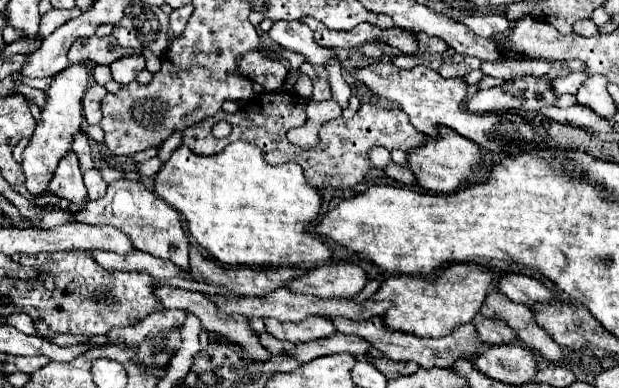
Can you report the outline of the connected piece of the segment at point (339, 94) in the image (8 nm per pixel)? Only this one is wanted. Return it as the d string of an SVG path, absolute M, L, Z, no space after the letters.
M332 62L330 68L328 68L328 78L330 78L330 86L332 86L332 98L342 106L346 108L348 106L348 100L350 100L350 86L344 82L342 74L340 74L340 64L338 62Z

